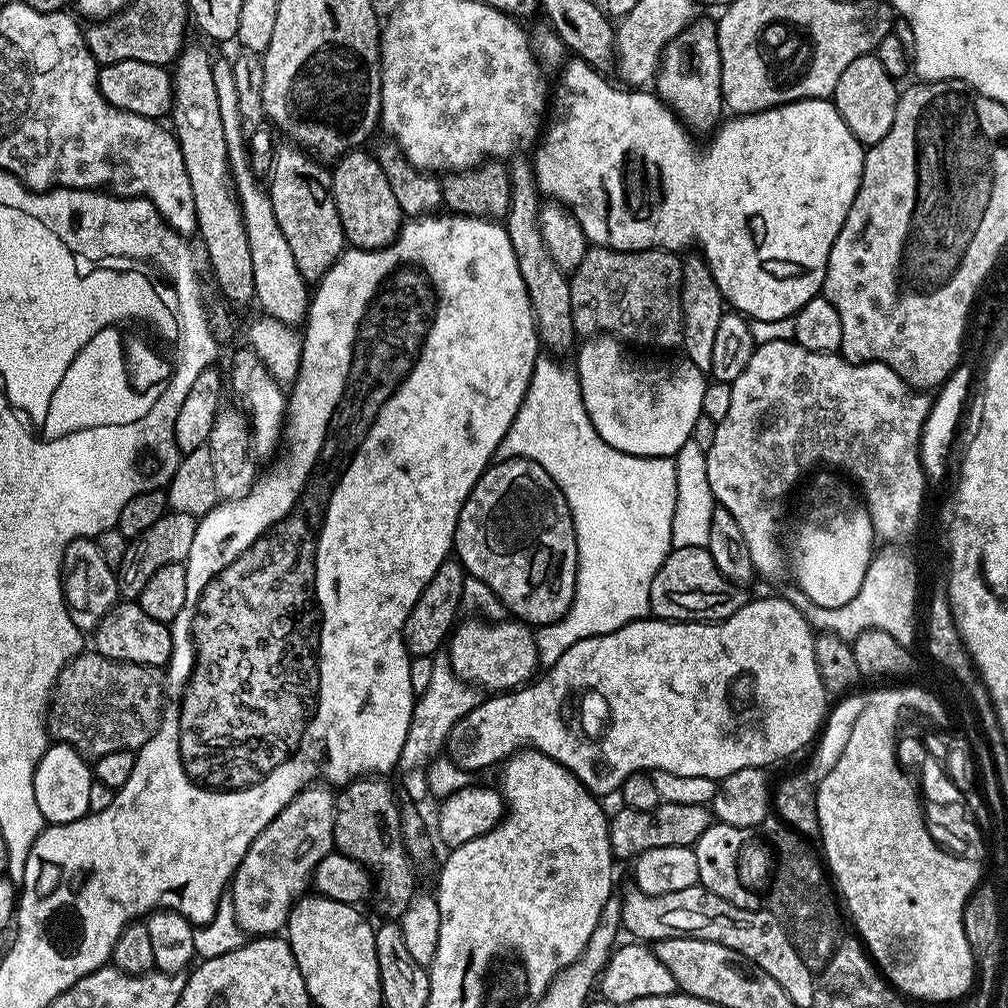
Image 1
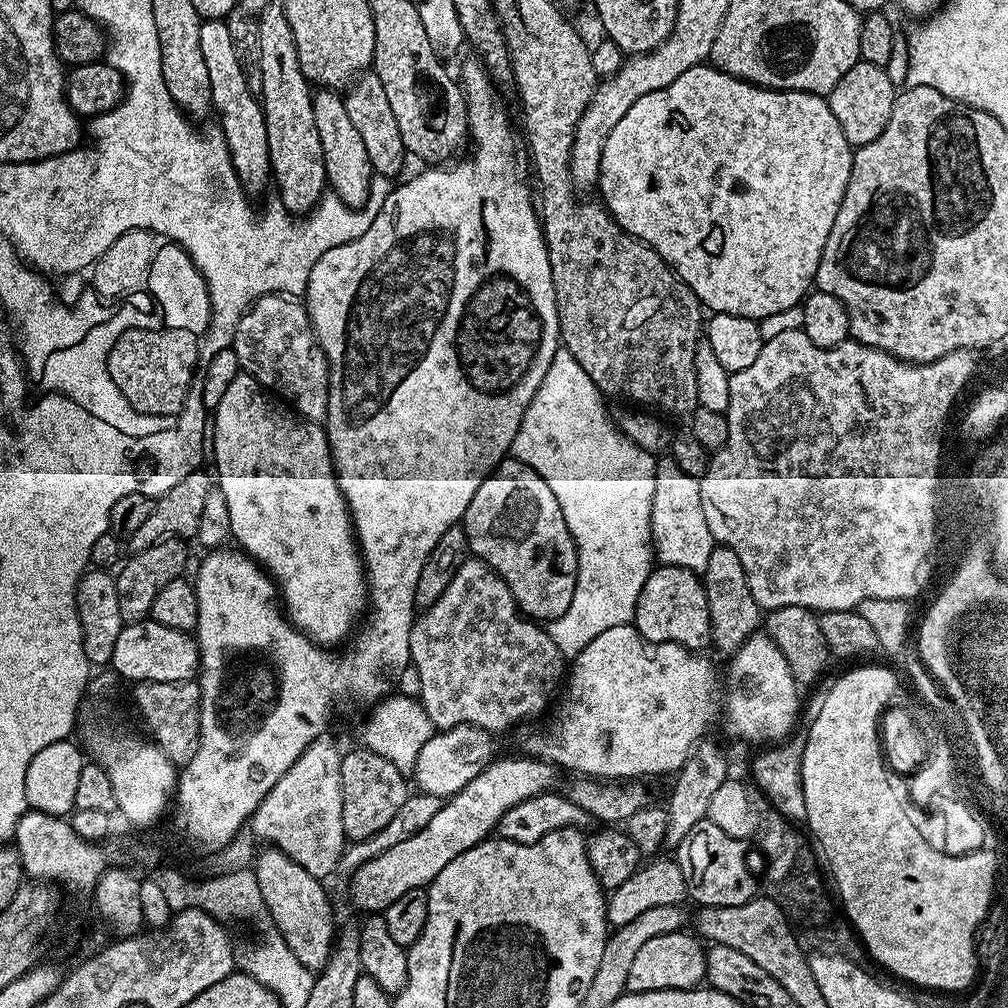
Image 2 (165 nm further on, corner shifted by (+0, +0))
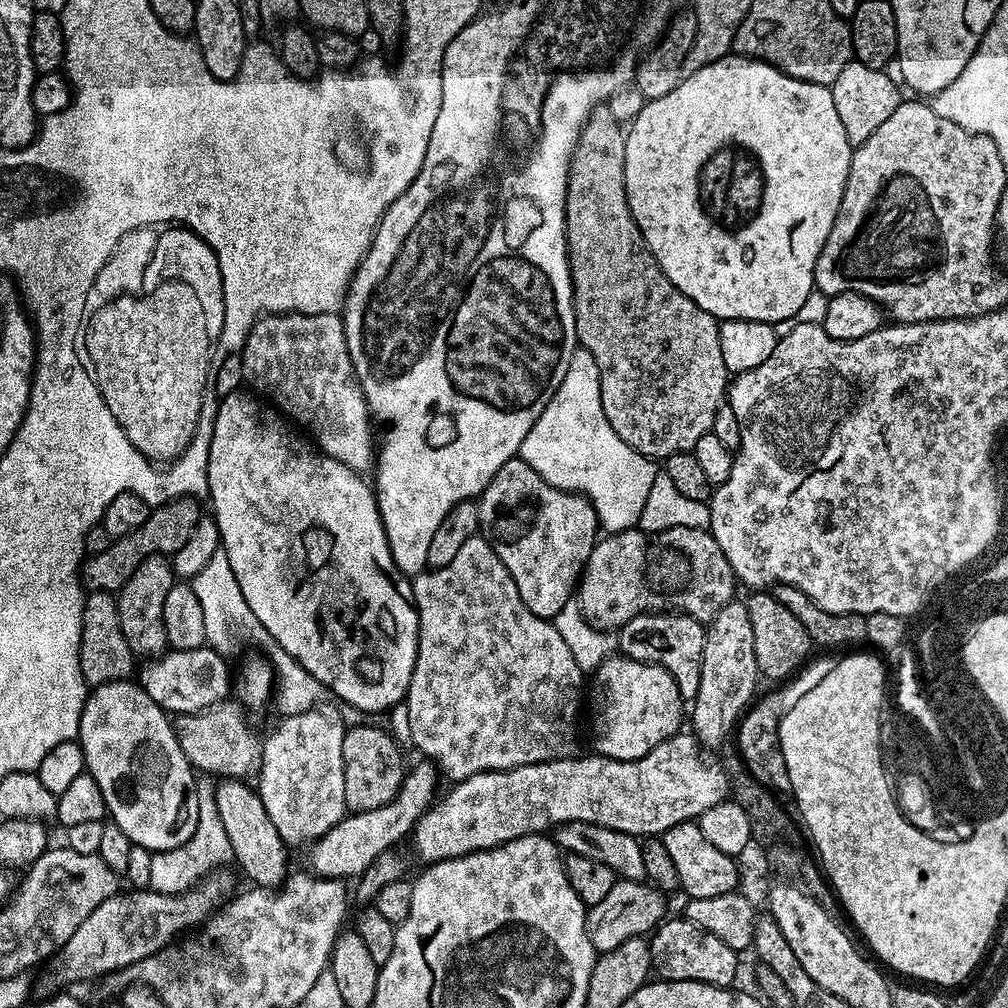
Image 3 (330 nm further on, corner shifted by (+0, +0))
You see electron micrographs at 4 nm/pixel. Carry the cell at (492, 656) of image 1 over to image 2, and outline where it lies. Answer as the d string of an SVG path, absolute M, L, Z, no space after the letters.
M475 558L465 560L463 566L456 571L454 578L450 580L450 586L446 586L446 590L442 592L442 598L438 598L438 602L434 602L430 607L423 609L413 619L412 629L410 630L410 664L411 667L418 670L419 702L426 710L433 729L436 730L454 728L459 724L469 724L475 728L482 728L489 734L504 732L507 728L522 723L523 720L532 720L535 716L542 715L544 707L551 702L552 695L554 695L554 700L566 676L566 658L558 650L558 646L554 646L554 642L548 636L547 631L539 623L529 622L525 619L520 609L517 608L516 599L510 594L506 582L502 582L499 574L490 566L486 566L486 562Z

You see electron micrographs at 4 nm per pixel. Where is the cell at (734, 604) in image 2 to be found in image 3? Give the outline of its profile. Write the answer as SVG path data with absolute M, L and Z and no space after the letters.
M733 600L708 622L703 642L702 675L699 678L698 694L690 706L690 725L693 736L706 750L720 747L735 731L740 717L755 697L756 682L760 675L754 651L754 630L751 629L749 610L745 601Z

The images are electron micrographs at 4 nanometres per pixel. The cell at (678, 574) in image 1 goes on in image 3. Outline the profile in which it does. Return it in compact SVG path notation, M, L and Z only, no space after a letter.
M647 612L630 618L618 629L618 648L631 660L662 666L674 678L681 697L692 702L702 675L705 625L684 612Z

